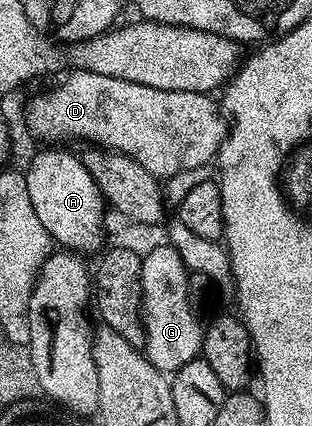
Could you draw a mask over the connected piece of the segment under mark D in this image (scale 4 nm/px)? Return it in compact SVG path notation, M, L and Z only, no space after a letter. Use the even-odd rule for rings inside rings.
M80 69L71 72L71 74L71 77L63 79L62 85L48 90L47 93L36 94L27 103L24 124L35 141L39 143L66 143L62 141L68 140L69 137L75 137L78 141L86 141L82 143L93 143L95 146L103 149L112 149L116 153L128 155L132 159L136 159L136 163L140 163L140 167L144 167L144 171L148 171L153 177L159 179L171 177L180 171L192 171L201 165L210 165L217 158L218 148L224 143L228 132L228 121L224 116L223 110L220 108L219 102L213 96L204 93L193 93L192 91L160 91L156 87L144 87L140 83L128 83L124 79L112 79L108 75L96 75L87 69Z

